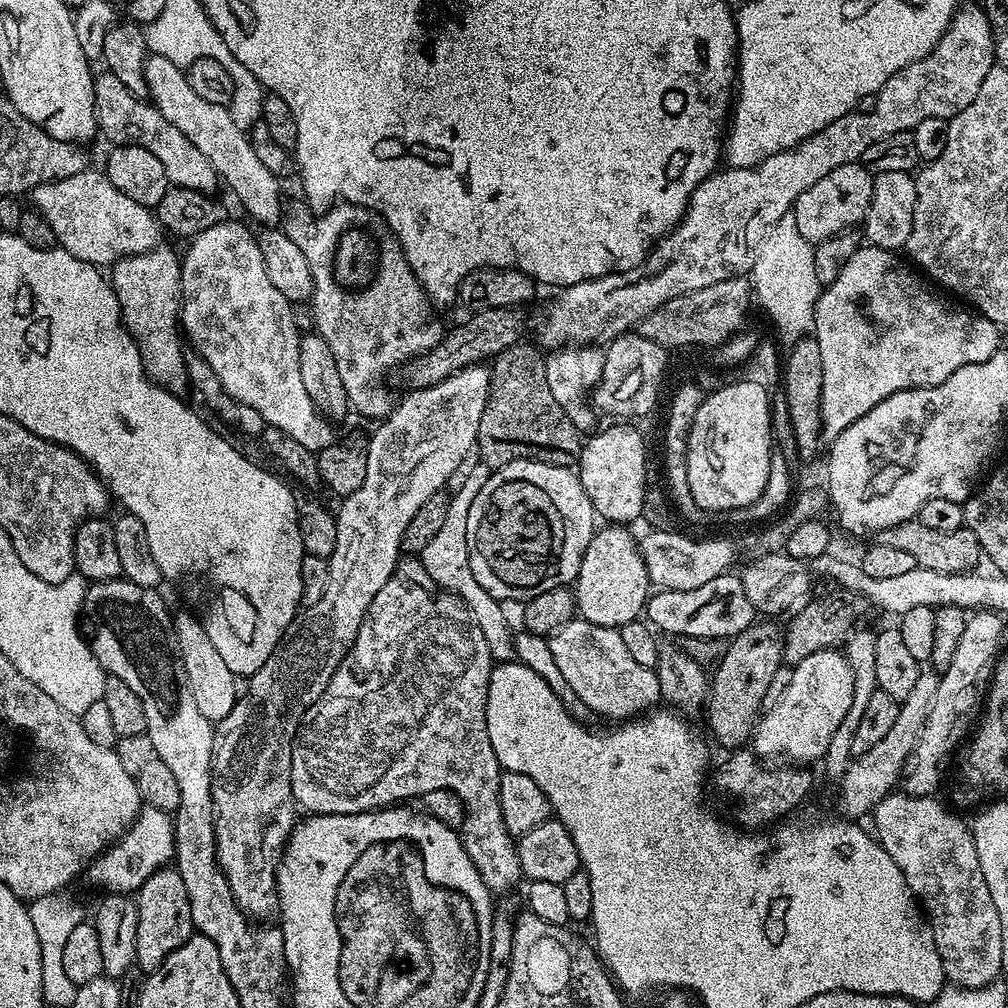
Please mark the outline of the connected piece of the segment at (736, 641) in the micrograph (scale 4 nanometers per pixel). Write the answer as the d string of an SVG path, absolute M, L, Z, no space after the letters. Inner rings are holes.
M771 619L754 622L742 630L742 634L728 640L726 654L711 673L706 697L708 728L724 750L742 748L751 741L756 722L762 715L760 707L770 687L770 678L774 678L783 664L784 634L781 625Z

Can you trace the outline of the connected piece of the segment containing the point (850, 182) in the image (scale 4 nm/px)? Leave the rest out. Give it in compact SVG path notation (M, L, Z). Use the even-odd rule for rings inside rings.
M857 162L838 166L838 170L830 170L826 178L818 178L818 182L814 182L814 186L803 192L792 205L790 215L794 218L802 238L815 246L834 234L842 234L863 225L866 210L870 210L872 177L872 173Z

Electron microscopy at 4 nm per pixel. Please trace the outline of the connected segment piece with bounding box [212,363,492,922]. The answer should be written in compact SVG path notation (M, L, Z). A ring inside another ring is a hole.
M483 363L472 364L468 368L457 370L436 385L409 391L409 396L401 404L399 401L392 411L373 427L376 429L373 430L372 437L367 437L366 440L368 449L366 454L366 479L362 482L362 486L358 486L358 490L354 490L354 494L343 497L339 501L340 508L337 507L335 509L338 542L334 545L334 554L327 559L328 569L330 570L330 582L326 586L326 594L322 594L322 598L318 598L318 602L314 602L314 606L303 609L297 615L290 627L284 631L284 637L280 639L280 645L272 651L270 658L266 658L266 662L247 681L248 689L245 692L243 689L239 693L234 710L230 710L230 714L226 714L226 718L222 718L215 725L212 733L212 801L214 802L214 814L216 815L216 857L220 862L221 870L224 872L226 882L230 886L230 894L234 898L234 902L241 908L245 916L253 921L271 921L268 919L271 916L273 919L280 907L280 899L276 893L276 867L280 864L280 858L284 854L284 846L288 842L288 836L298 823L298 815L296 816L298 805L292 789L292 741L300 719L304 717L306 710L311 704L318 702L318 698L326 690L330 678L336 673L338 666L344 660L344 655L348 653L354 638L358 634L358 630L362 626L362 618L367 614L370 602L374 602L374 594L378 594L378 590L382 590L382 586L386 586L386 582L393 579L395 572L392 571L395 570L400 556L402 557L400 543L402 542L402 534L406 534L406 526L410 526L410 522L414 522L414 514L418 514L418 510L422 510L422 506L426 506L429 498L436 492L441 491L445 487L444 483L457 471L456 476L465 467L469 457L473 455L476 448L478 426L482 422L482 414L486 410L488 392L491 388L491 371Z

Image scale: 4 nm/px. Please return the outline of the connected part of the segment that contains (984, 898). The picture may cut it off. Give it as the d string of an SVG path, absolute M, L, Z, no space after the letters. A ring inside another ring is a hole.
M896 790L876 803L870 821L876 827L874 835L882 850L894 858L894 866L902 870L906 886L922 905L923 915L932 930L934 946L938 946L938 958L942 958L945 981L958 988L981 988L1001 979L1002 922L998 922L998 910L994 910L986 878L982 878L982 866L978 866L978 850L974 846L971 827L963 824L936 799L935 795L910 796L903 790Z

